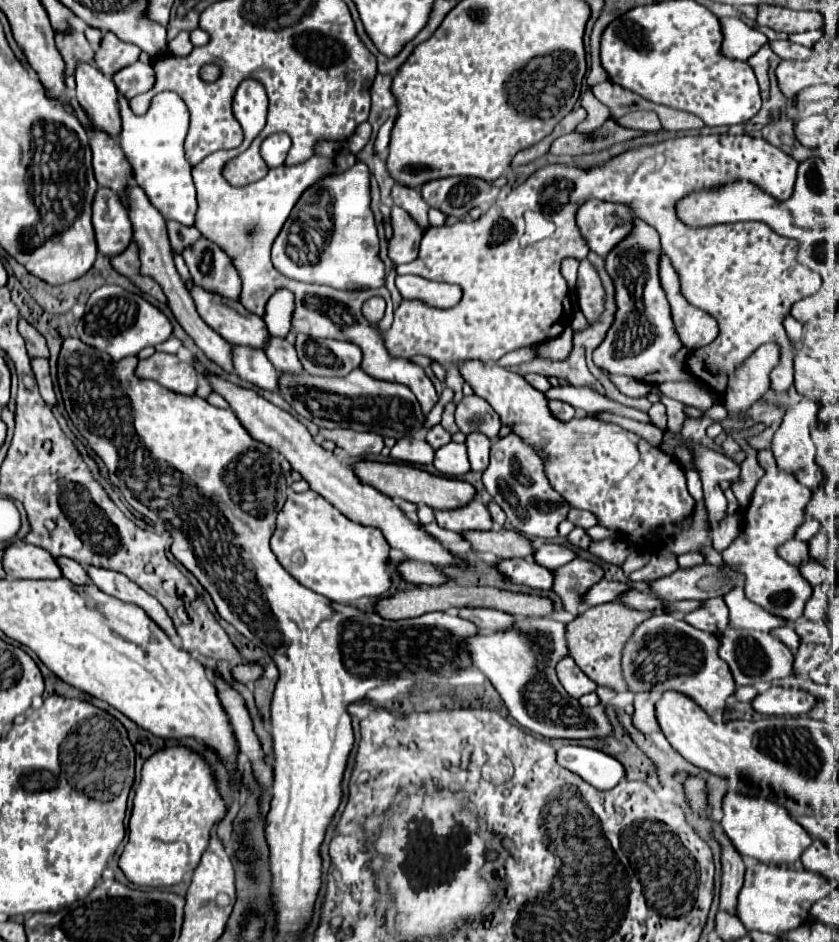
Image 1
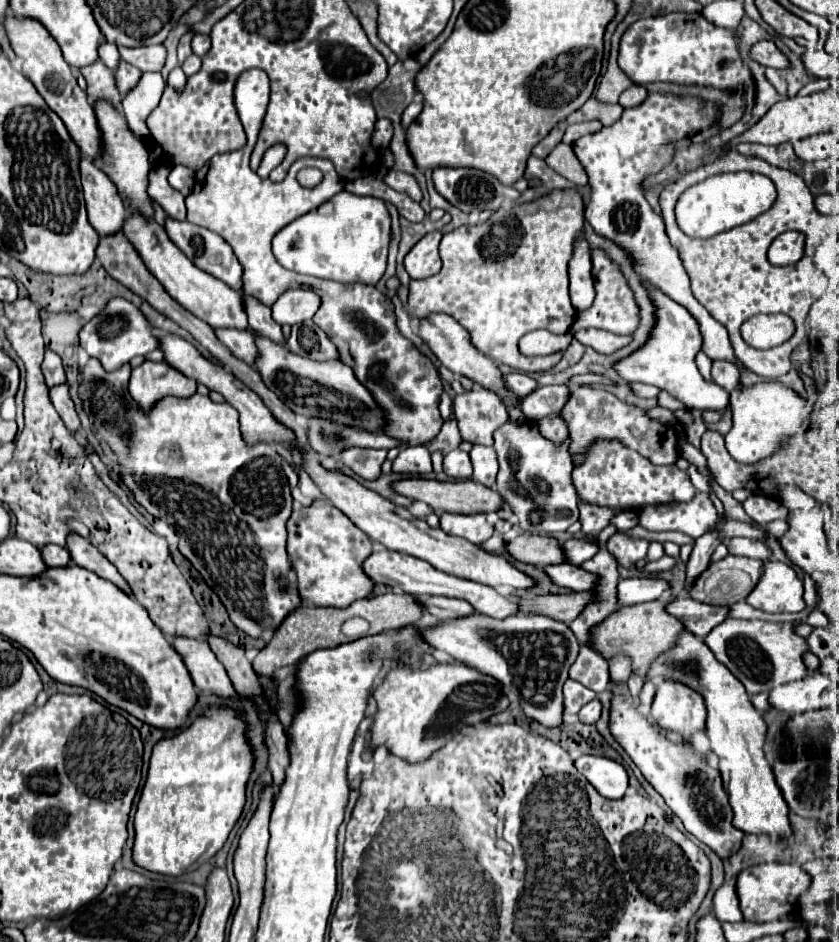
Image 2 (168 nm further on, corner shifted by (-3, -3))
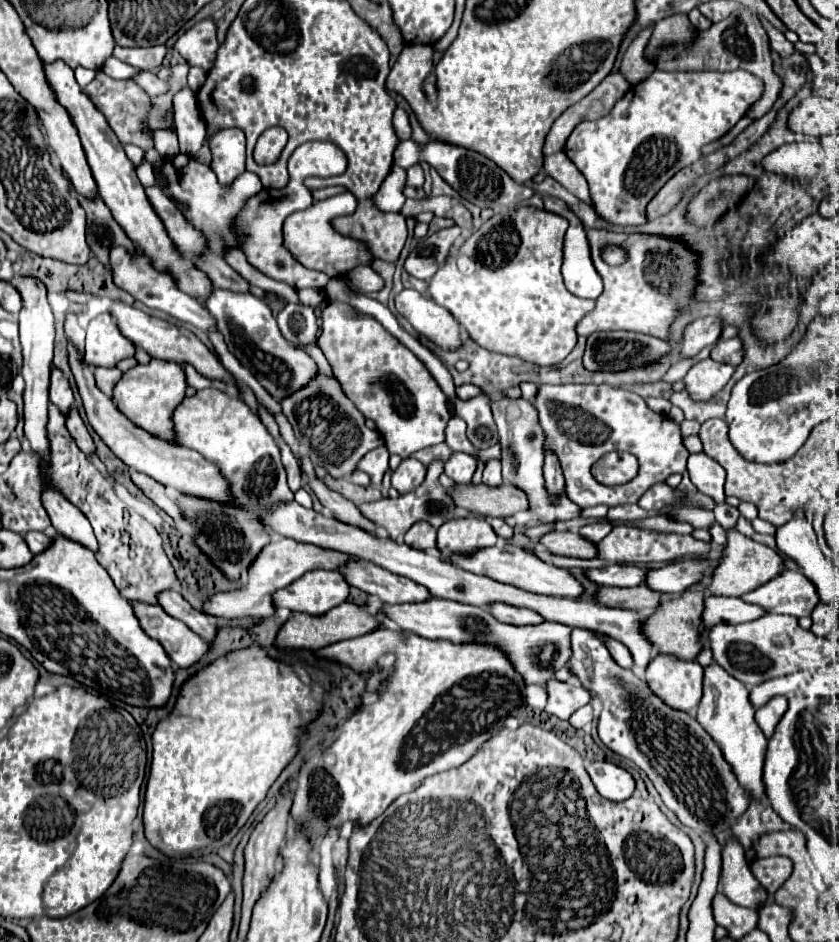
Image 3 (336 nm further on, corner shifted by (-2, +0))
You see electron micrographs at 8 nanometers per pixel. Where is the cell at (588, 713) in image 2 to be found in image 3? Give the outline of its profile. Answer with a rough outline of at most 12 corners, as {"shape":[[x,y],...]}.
{"shape":[[591,705],[577,709],[569,723],[575,729],[591,723],[593,709]]}

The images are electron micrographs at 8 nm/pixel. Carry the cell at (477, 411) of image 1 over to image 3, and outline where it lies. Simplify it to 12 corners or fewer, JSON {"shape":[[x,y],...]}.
{"shape":[[489,395],[455,397],[449,411],[467,423],[475,449],[499,441]]}

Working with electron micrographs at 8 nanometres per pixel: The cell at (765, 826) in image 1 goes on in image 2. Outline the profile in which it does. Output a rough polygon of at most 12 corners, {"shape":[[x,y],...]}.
{"shape":[[688,630],[648,678],[702,694],[734,826],[790,834],[764,754],[768,726],[740,680]]}

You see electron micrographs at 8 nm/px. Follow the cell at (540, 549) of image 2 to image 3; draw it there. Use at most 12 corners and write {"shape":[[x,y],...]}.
{"shape":[[551,531],[541,545],[553,555],[593,559],[597,547],[571,531]]}

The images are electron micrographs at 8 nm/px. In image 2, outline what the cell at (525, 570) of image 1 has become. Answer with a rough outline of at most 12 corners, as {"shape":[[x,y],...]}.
{"shape":[[570,562],[544,568],[550,578],[574,592],[592,590],[598,576]]}

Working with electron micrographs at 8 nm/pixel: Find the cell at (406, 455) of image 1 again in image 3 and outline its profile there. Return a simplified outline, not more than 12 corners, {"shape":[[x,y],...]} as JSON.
{"shape":[[407,457],[393,471],[391,485],[409,493],[425,481],[427,467]]}

